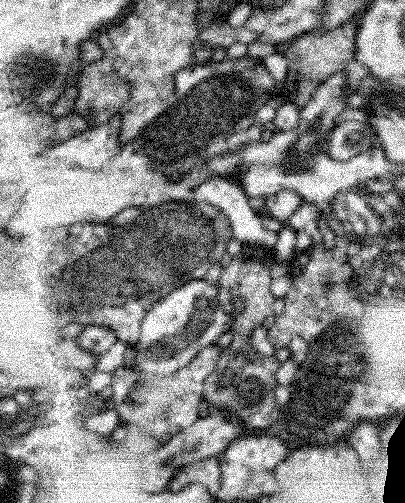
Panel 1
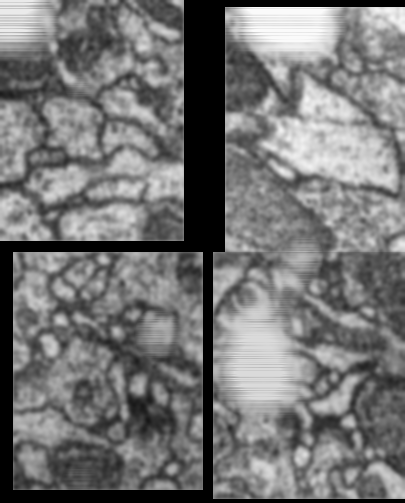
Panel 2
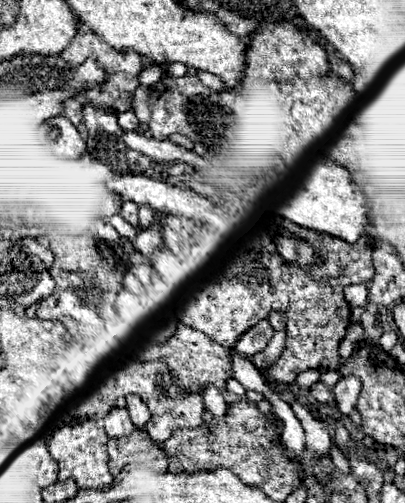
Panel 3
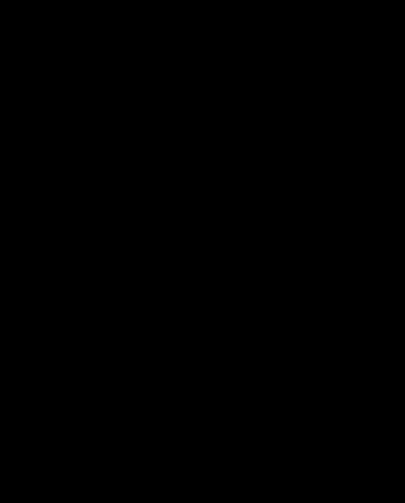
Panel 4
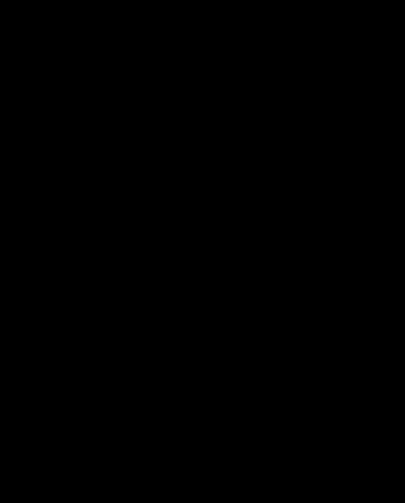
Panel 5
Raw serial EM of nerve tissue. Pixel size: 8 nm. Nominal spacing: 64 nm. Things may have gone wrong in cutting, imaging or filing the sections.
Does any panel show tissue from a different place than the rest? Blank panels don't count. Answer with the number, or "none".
none

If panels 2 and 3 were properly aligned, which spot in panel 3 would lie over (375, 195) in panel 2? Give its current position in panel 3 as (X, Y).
(328, 236)

